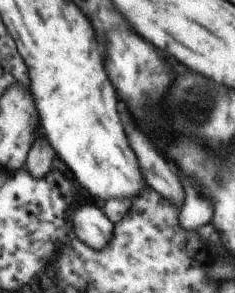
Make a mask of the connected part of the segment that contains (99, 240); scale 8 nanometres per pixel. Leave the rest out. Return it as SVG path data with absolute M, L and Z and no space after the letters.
M76 205L71 210L70 223L74 226L72 237L84 242L89 248L102 250L110 242L113 224L95 205Z

